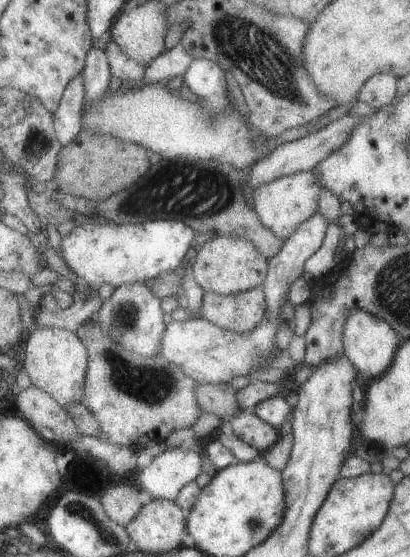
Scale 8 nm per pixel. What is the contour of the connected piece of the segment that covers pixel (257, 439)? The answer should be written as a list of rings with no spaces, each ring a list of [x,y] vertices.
[[[239,412],[230,418],[230,424],[233,428],[233,434],[259,450],[265,450],[271,444],[276,443],[275,430],[266,421],[261,420],[257,413]]]

